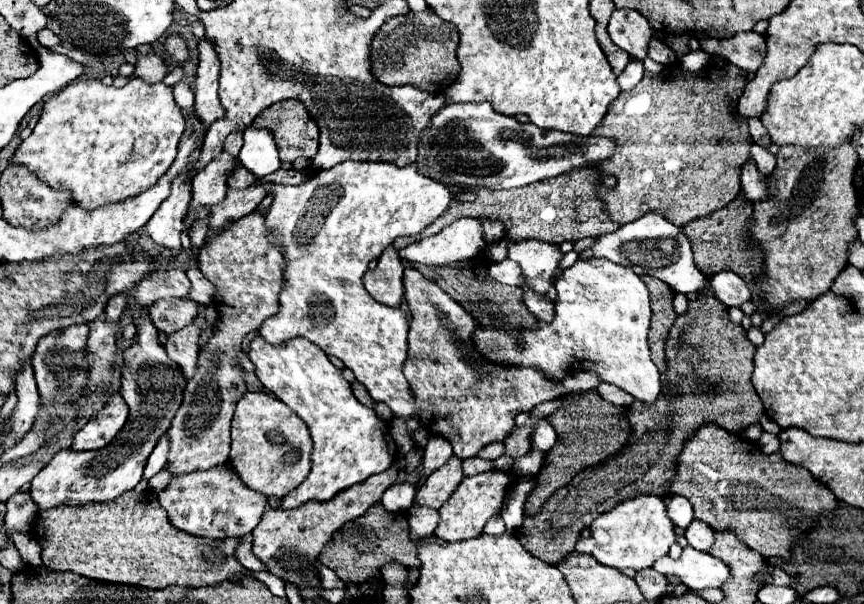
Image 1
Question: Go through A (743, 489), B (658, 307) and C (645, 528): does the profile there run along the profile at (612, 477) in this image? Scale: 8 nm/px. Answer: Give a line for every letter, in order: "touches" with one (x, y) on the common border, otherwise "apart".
A: touches (687, 441)
B: touches (666, 340)
C: touches (623, 501)

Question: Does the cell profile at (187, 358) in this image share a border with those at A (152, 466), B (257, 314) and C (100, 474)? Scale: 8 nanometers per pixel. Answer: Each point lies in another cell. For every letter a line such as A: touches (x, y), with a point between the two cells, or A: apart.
A: apart
B: touches (197, 366)
C: touches (182, 373)

